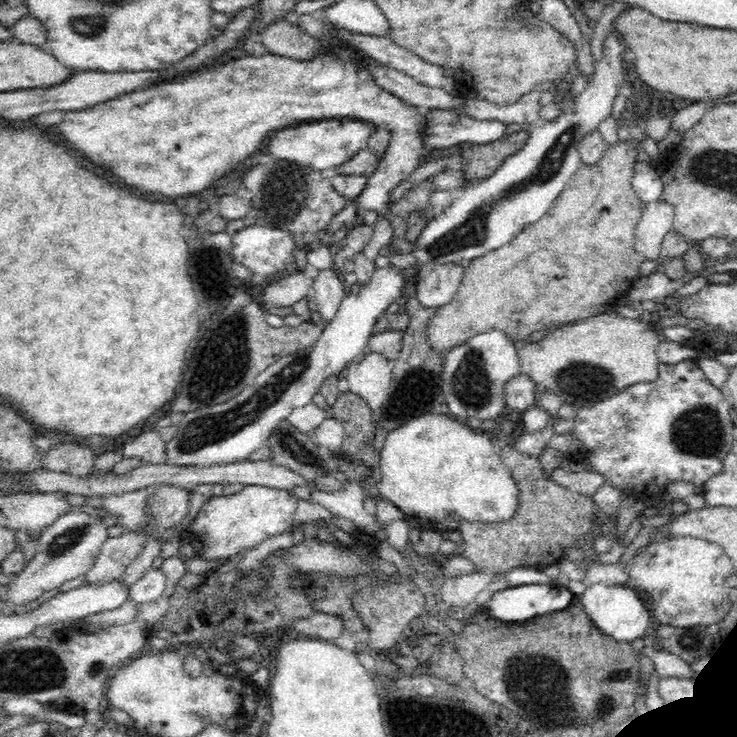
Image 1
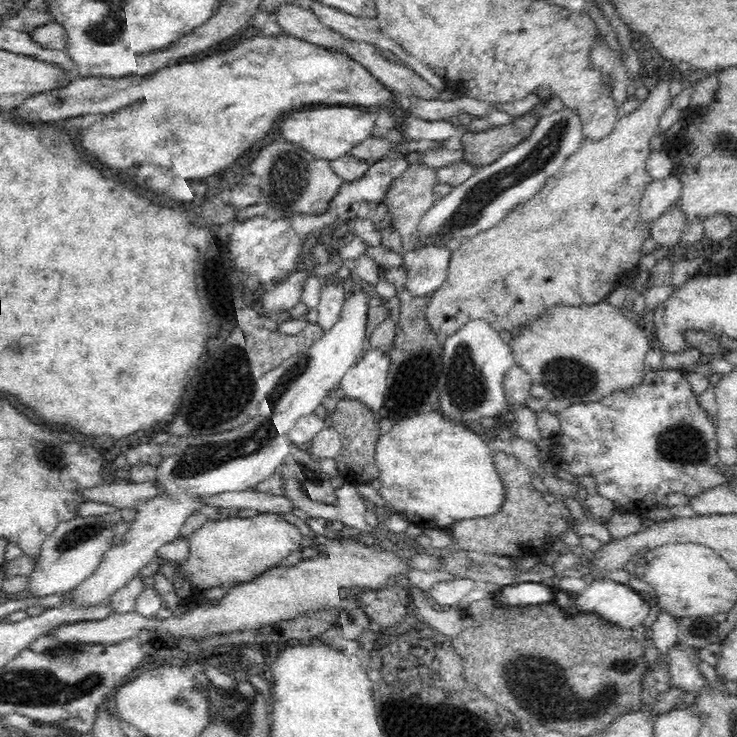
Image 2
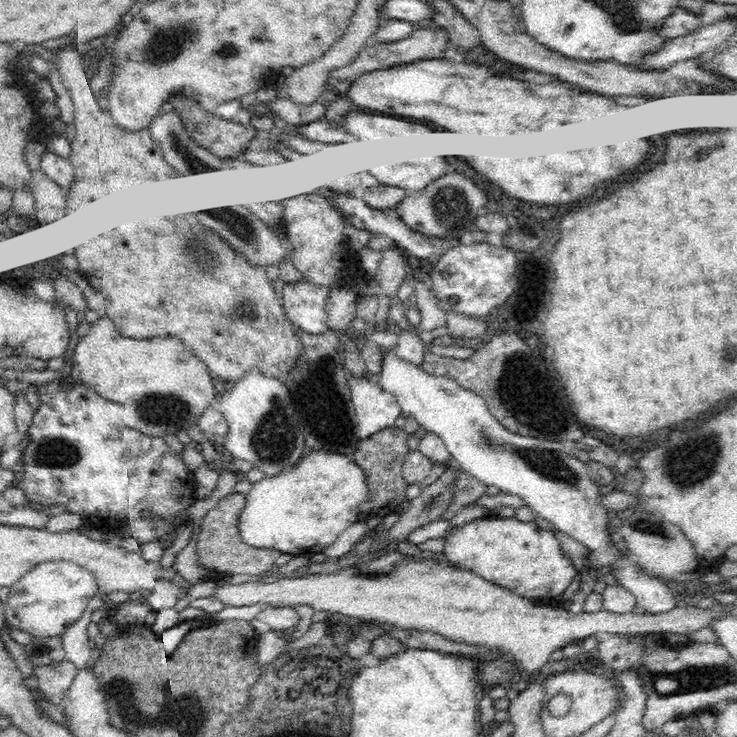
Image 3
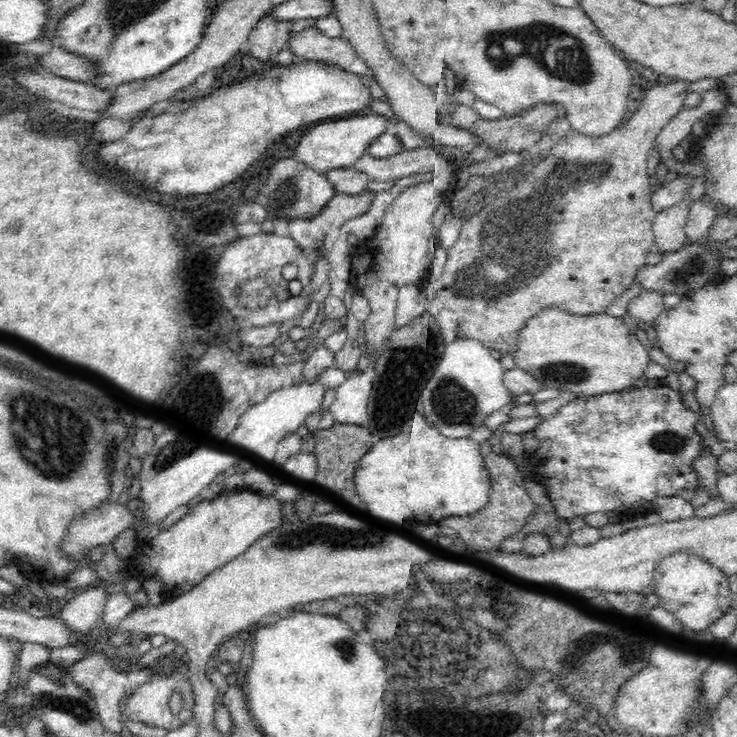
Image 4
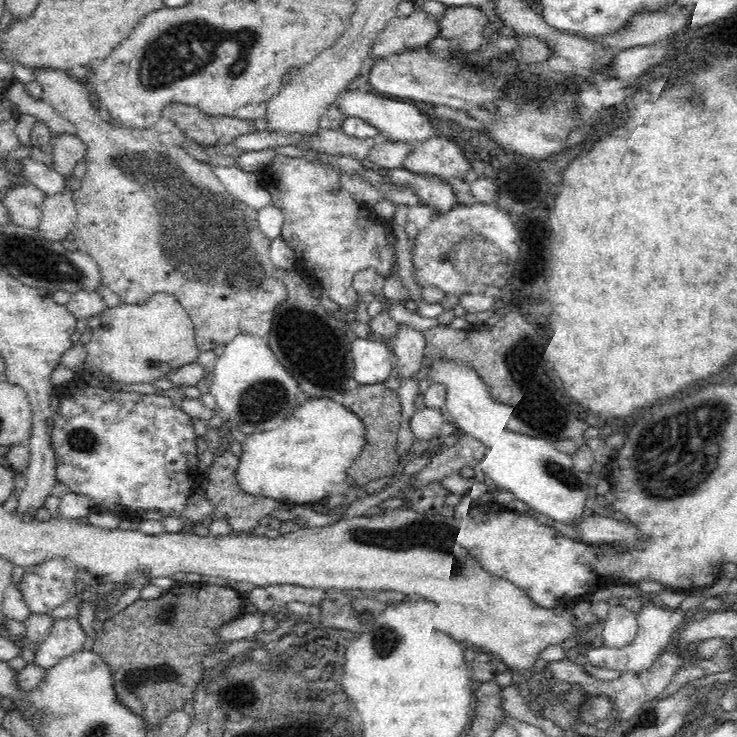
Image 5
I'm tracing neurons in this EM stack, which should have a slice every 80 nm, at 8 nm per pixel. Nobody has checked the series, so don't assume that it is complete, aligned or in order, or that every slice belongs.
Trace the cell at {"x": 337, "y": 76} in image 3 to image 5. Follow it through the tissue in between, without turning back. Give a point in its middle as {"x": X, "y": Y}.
{"x": 417, "y": 31}

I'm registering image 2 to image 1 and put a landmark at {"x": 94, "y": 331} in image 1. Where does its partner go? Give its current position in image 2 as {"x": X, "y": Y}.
{"x": 93, "y": 341}

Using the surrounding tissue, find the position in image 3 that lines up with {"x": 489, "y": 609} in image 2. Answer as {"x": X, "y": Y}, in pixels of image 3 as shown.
{"x": 238, "y": 633}

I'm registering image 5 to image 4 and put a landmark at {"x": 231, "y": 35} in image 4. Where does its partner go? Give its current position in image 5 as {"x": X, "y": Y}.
{"x": 505, "y": 12}

